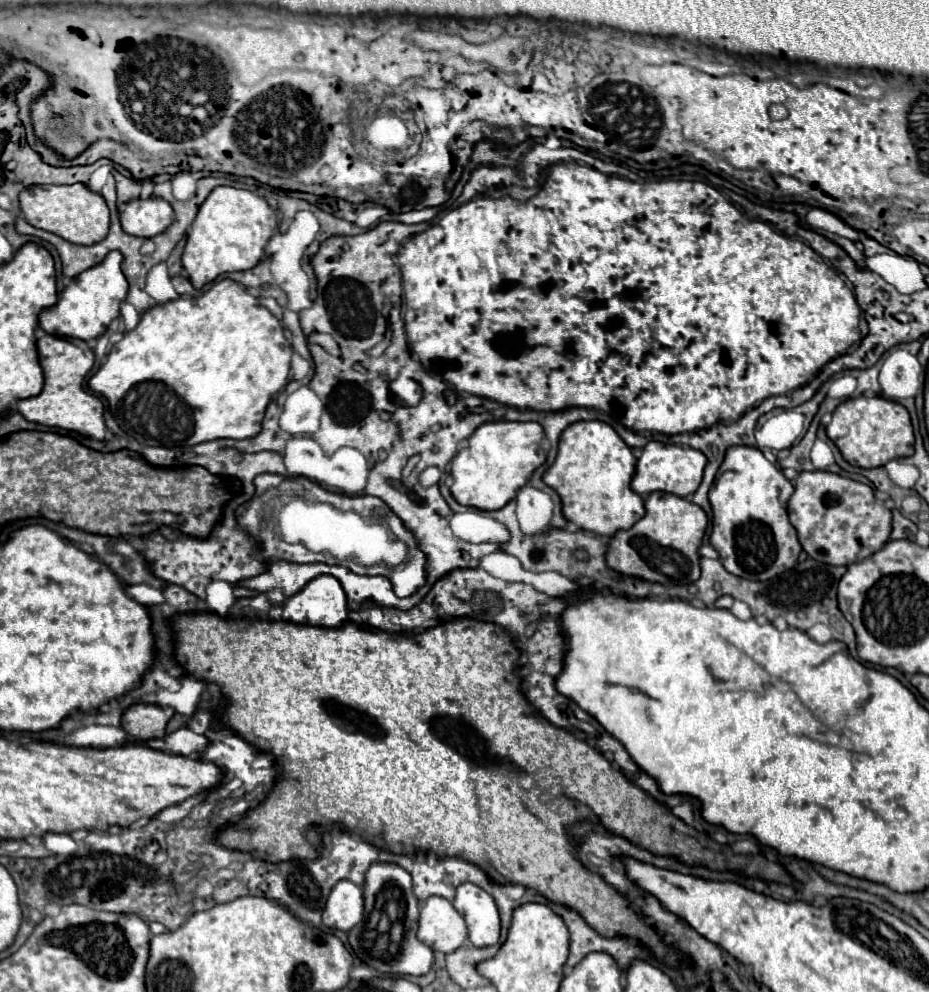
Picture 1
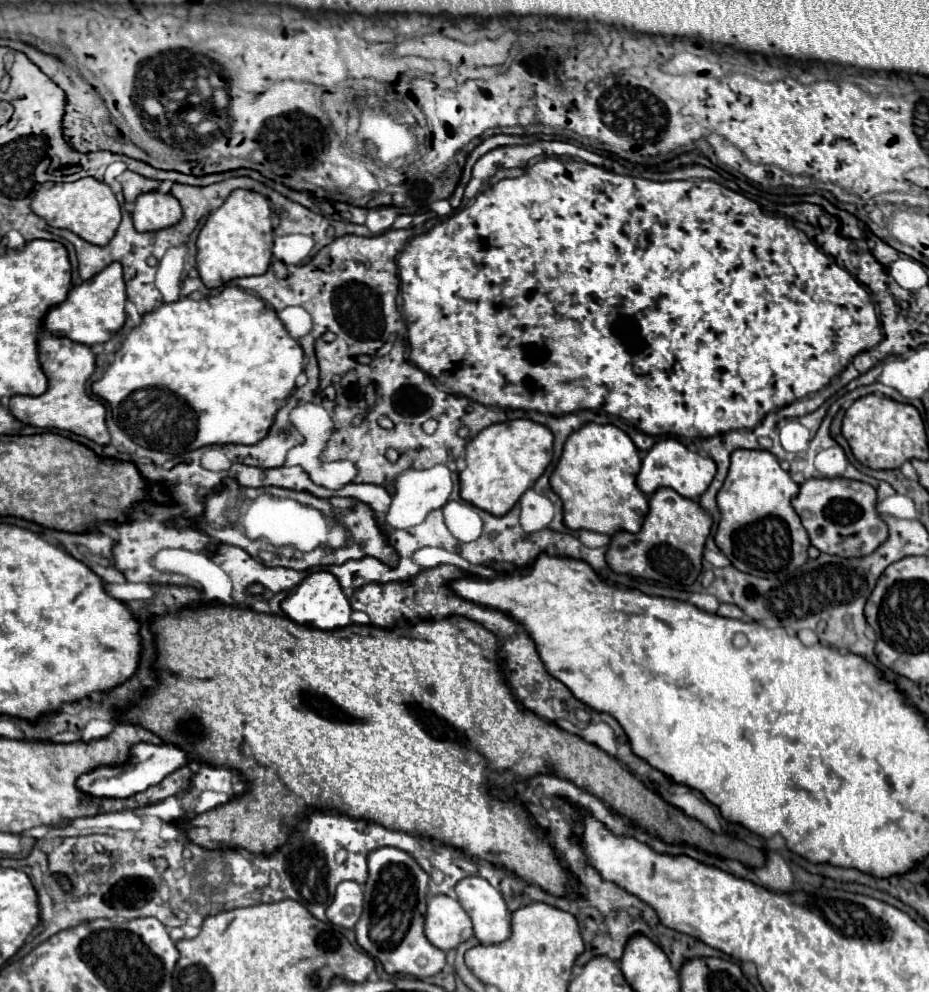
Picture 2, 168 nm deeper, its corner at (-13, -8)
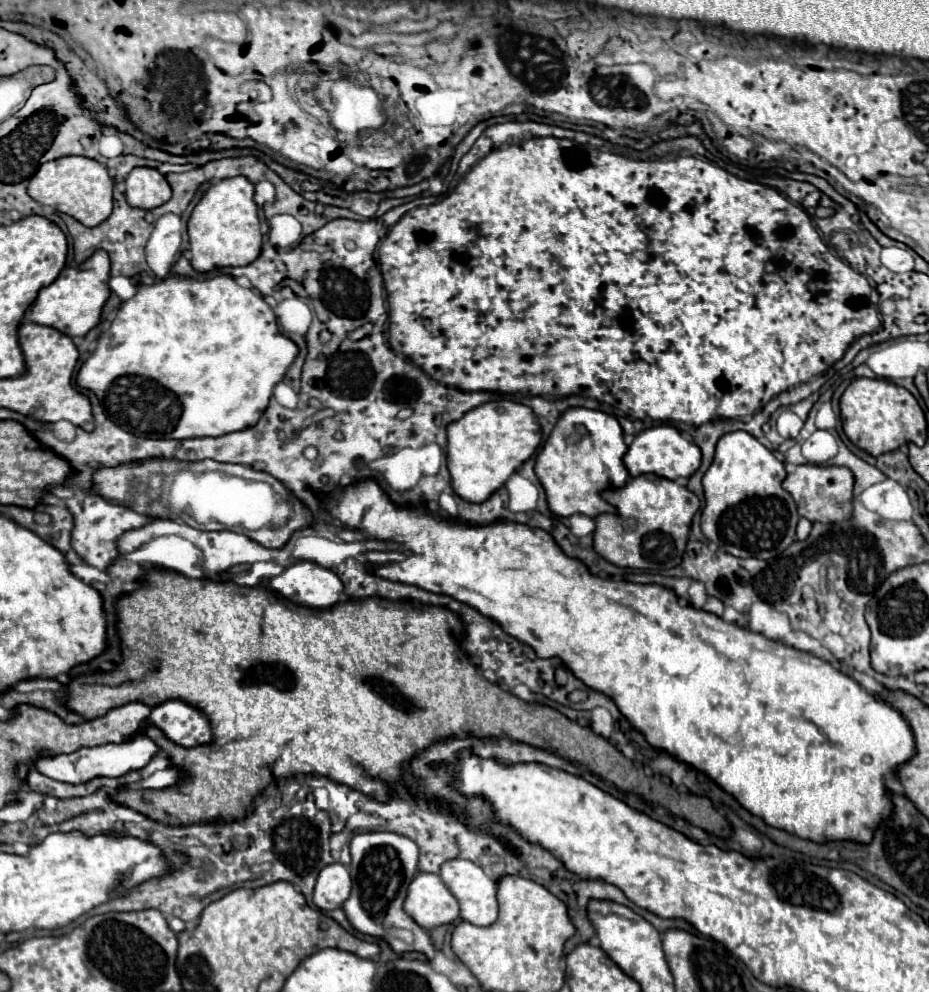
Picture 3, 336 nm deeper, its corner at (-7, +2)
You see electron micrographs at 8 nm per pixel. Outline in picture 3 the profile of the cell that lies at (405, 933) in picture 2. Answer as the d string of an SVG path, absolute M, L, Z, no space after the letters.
M358 832L350 840L350 856L352 894L342 906L350 924L362 934L384 938L398 954L418 950L432 960L436 950L428 932L420 928L402 906L408 882L412 882L418 872L418 846L410 838L394 832Z

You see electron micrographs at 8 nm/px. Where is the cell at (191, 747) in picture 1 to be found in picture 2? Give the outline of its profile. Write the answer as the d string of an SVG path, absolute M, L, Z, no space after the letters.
M140 742L132 748L130 752L130 760L126 764L118 764L118 766L100 766L88 774L82 774L76 782L76 786L90 796L96 798L130 798L138 792L144 792L150 786L156 786L164 780L164 776L168 776L170 772L182 768L188 764L188 754L184 750L180 750L174 744L146 744Z

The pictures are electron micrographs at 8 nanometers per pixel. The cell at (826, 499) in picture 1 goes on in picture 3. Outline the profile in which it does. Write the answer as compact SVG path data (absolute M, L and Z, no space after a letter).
M800 464L782 482L798 506L798 514L810 522L842 522L852 514L852 474L840 466L816 466Z

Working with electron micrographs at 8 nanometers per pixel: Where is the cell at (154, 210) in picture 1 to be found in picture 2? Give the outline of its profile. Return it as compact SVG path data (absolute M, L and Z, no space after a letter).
M150 192L136 198L132 218L138 232L156 232L178 224L182 220L182 206L172 194Z

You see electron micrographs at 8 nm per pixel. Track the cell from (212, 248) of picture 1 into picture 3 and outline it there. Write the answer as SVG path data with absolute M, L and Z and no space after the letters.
M244 176L214 182L194 206L188 220L192 266L198 272L210 272L224 266L246 266L260 256L262 232L258 206L254 202L254 184Z

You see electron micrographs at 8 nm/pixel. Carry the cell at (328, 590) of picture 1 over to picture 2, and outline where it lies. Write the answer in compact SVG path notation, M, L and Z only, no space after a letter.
M326 570L306 576L306 580L282 602L282 610L286 612L286 616L290 620L304 624L304 626L320 628L320 630L344 628L350 624L350 614L352 614L350 600L344 596L342 588L338 584L338 578Z

